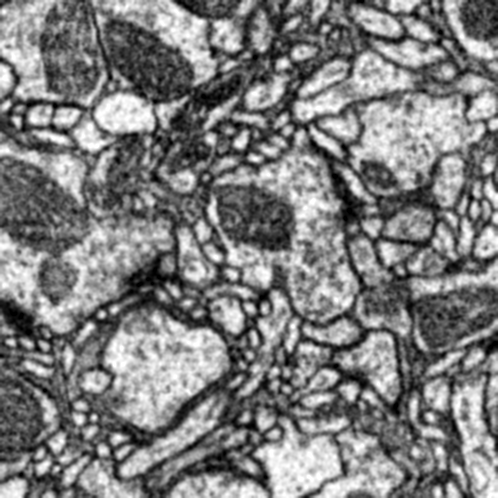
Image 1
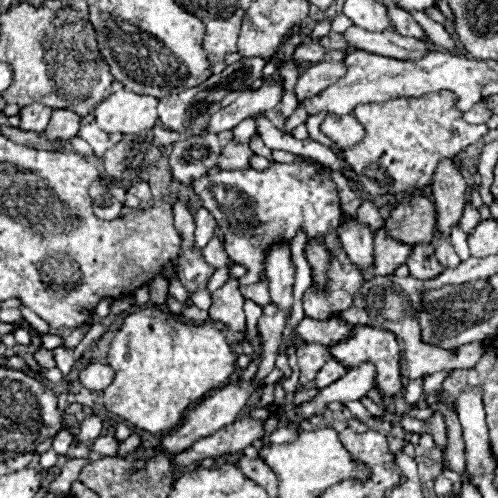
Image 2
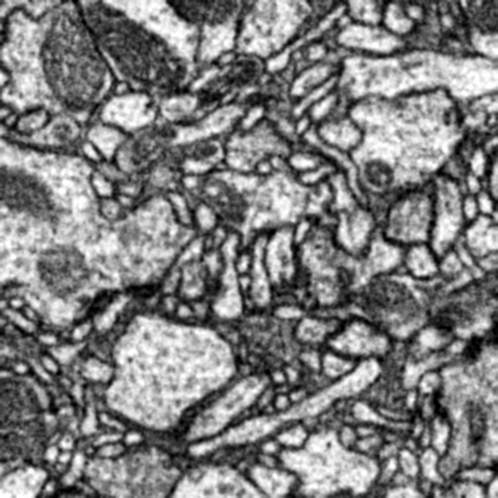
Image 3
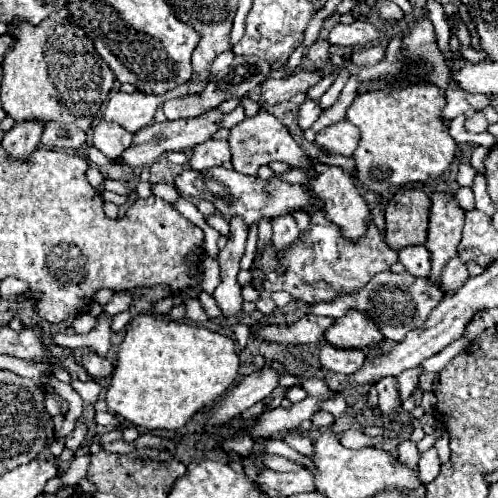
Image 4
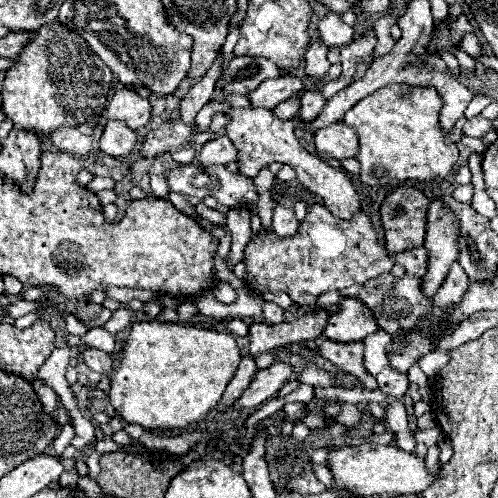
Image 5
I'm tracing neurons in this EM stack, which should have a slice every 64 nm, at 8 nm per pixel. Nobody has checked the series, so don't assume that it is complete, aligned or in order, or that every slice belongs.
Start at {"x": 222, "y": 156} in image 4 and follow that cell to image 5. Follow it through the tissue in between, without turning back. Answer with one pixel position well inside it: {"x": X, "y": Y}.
{"x": 217, "y": 152}

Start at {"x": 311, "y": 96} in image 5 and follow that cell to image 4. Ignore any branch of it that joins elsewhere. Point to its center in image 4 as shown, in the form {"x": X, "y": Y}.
{"x": 310, "y": 112}

